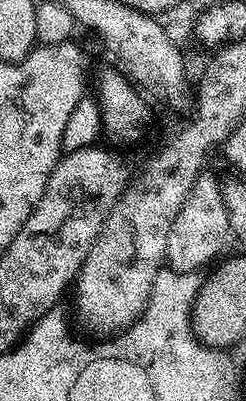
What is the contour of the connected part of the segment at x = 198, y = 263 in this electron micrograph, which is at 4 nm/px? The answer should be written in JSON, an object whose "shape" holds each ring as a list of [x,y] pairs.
{"shape":[[[204,171],[189,187],[189,195],[185,195],[185,203],[181,203],[181,211],[177,211],[173,227],[169,227],[169,239],[165,239],[166,264],[179,273],[194,273],[202,270],[202,265],[210,266],[220,256],[223,244],[229,241],[230,231],[221,183],[210,171]]]}

